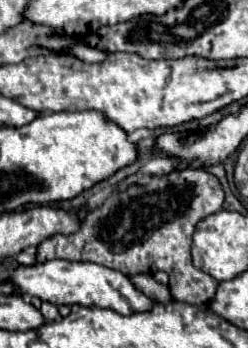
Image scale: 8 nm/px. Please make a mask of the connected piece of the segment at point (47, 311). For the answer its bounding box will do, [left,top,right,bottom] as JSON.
[39,301,61,323]

